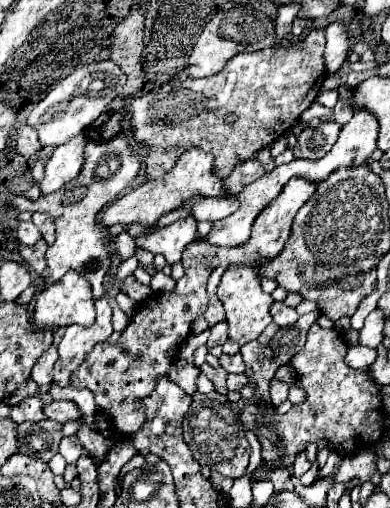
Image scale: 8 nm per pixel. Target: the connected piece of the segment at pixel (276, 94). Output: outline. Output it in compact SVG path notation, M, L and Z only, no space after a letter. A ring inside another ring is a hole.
M310 29L310 33L302 35L288 49L264 49L256 53L238 53L232 57L224 69L212 77L204 79L186 79L174 87L164 87L158 91L148 91L140 97L130 97L130 121L134 139L146 149L146 177L156 179L162 177L168 169L172 169L174 161L188 149L200 147L206 153L214 155L216 161L216 177L228 177L236 165L248 161L260 149L272 145L280 135L284 135L306 111L326 77L324 67L324 45L326 37L322 29Z

